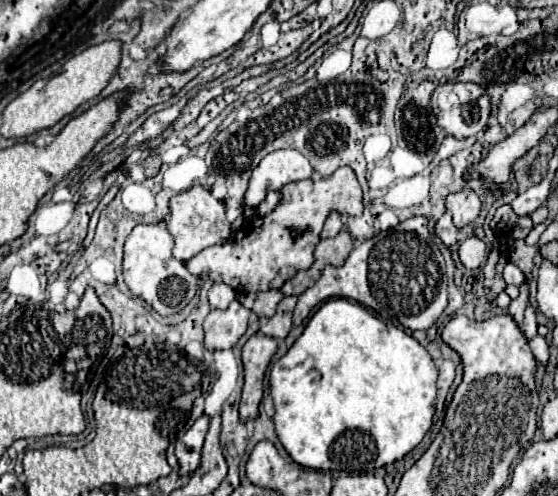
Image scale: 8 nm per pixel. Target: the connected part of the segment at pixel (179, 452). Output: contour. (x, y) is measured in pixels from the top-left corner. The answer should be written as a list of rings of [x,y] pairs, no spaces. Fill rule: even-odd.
[[[187,446],[183,448],[175,448],[175,456],[177,456],[177,460],[179,460],[179,466],[181,466],[181,476],[191,476],[197,468],[199,468],[199,462],[201,462],[201,456],[197,454],[191,454],[189,450],[187,450]]]

